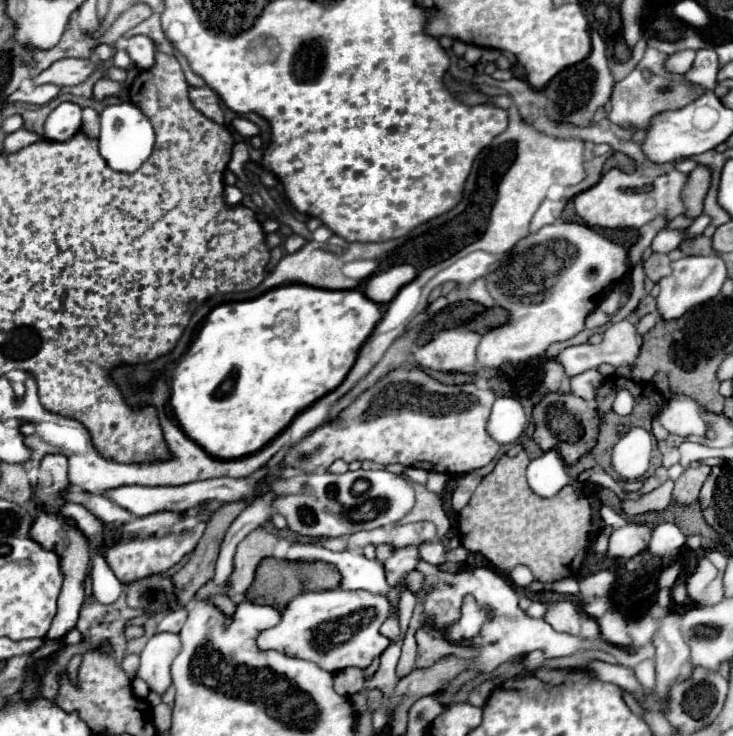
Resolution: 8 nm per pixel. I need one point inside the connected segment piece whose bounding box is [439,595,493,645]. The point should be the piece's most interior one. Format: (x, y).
(473, 616)

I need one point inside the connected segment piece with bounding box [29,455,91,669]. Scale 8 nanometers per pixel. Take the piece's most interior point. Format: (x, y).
(50, 529)

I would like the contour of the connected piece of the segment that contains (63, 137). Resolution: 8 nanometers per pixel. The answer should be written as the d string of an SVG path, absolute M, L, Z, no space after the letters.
M75 103L57 105L45 121L47 141L67 141L81 129L81 107Z

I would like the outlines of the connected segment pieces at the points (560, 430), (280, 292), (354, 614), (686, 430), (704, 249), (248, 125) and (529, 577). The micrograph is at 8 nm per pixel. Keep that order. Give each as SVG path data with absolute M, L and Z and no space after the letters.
M559 391L545 395L545 399L533 409L533 423L535 423L533 439L537 441L537 445L543 451L557 449L563 461L569 465L577 463L587 451L591 451L599 433L599 417L595 409L591 409L587 401L571 393L559 393Z
M281 285L257 299L215 307L187 353L167 367L171 385L169 401L181 429L211 457L223 461L241 459L263 449L303 409L343 383L361 345L379 319L379 305L359 289L327 291L307 285Z
M301 591L283 607L281 621L257 637L257 645L259 649L275 649L289 657L313 661L329 673L337 673L347 667L367 669L389 645L387 639L379 635L379 627L383 619L387 619L387 611L387 599L367 591Z
M669 399L657 419L667 431L675 431L677 435L705 437L705 423L693 399Z
M701 235L697 239L691 239L691 241L683 241L679 245L679 249L687 255L711 255L713 249L711 249L711 239Z
M237 117L235 121L233 121L233 127L235 127L235 131L239 131L243 137L247 137L247 139L251 139L251 137L255 137L255 135L261 135L261 129L255 125L255 123L251 123L251 121L247 121L247 119L243 119L243 117Z
M515 567L511 573L509 573L511 581L517 585L517 587L529 587L533 583L533 573L527 569L527 567Z

